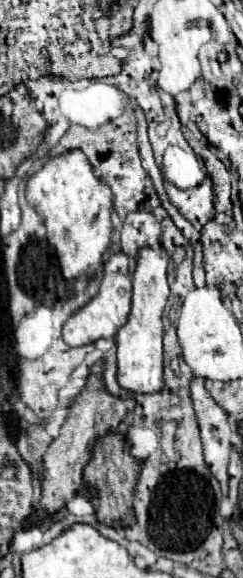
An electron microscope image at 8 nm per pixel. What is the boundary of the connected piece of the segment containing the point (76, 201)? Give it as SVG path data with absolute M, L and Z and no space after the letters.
M69 150L49 158L43 168L27 180L25 196L47 226L47 241L57 252L63 276L67 280L79 274L93 276L111 244L113 194L109 186L93 174L87 156L81 150Z

